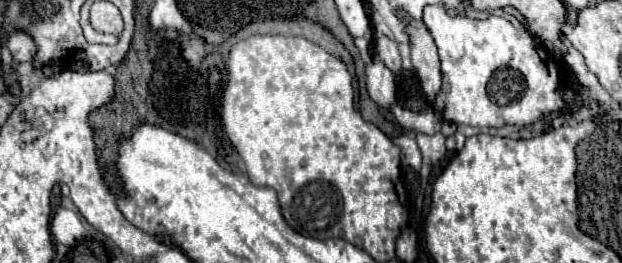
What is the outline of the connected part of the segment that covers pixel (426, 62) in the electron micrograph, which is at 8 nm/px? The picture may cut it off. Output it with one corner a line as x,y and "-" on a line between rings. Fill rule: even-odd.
411,23
407,27
407,33
411,35
413,69
421,79
421,87
427,99
435,101
437,93
441,91
441,69
439,69
439,55
435,41
421,23

